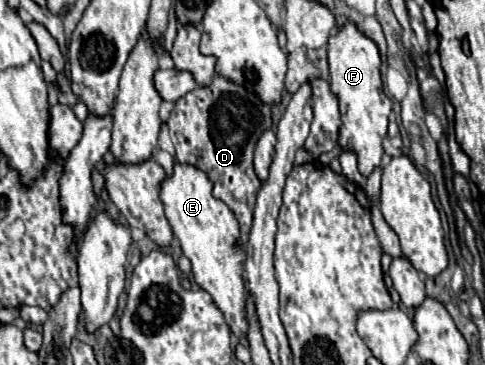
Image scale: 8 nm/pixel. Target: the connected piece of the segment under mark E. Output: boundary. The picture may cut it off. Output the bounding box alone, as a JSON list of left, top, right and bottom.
[159,161,247,339]

